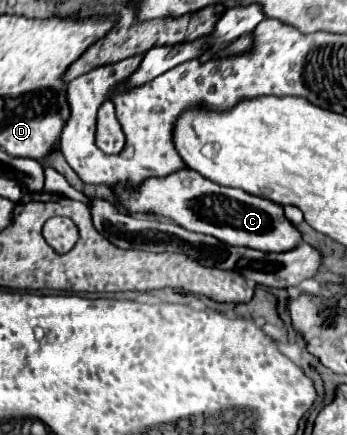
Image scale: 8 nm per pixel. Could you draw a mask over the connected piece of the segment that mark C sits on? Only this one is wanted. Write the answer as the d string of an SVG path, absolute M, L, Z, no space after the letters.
M188 168L164 178L150 178L142 182L136 192L120 190L120 202L132 212L154 212L160 218L174 220L186 230L220 238L230 246L252 246L266 252L286 252L302 242L302 232L284 216L280 204L252 196L244 190L218 186Z

